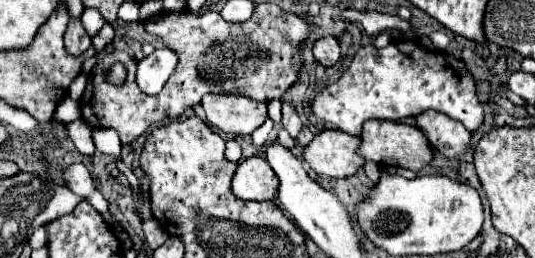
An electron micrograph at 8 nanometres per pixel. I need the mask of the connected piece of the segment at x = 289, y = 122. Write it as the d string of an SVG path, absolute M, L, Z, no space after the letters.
M284 102L282 106L282 126L296 138L298 130L302 128L302 122L298 118L298 112L296 112L296 106L292 102Z

